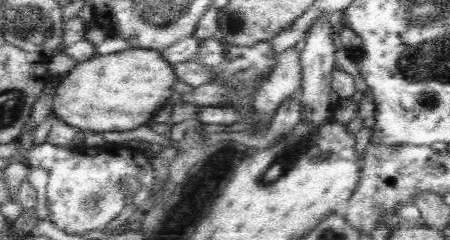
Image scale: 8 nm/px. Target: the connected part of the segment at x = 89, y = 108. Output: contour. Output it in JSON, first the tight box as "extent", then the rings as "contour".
{"extent":[52,48,179,132],"contour":[[[131,48],[109,55],[94,56],[87,61],[79,62],[60,81],[52,100],[52,116],[86,132],[137,129],[167,105],[167,99],[175,92],[173,85],[177,81],[179,79],[173,72],[173,65],[161,56],[160,50]]]}

